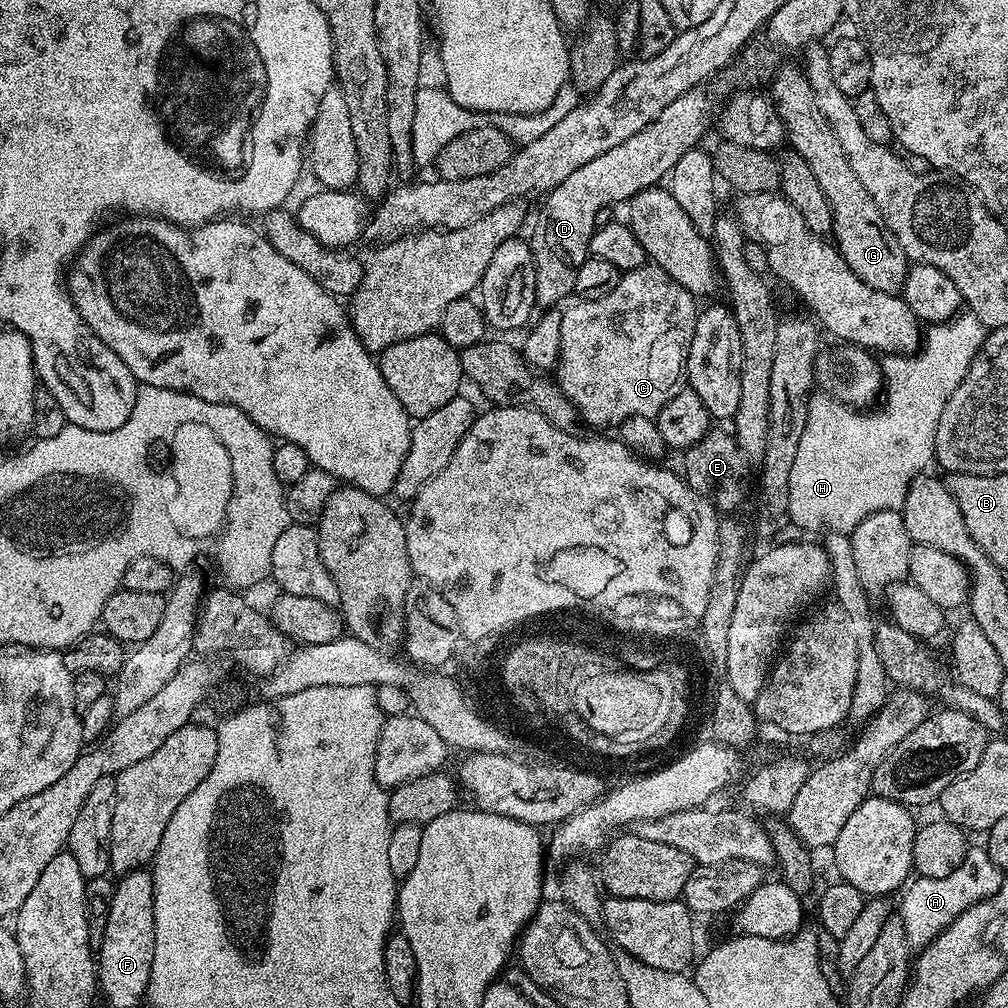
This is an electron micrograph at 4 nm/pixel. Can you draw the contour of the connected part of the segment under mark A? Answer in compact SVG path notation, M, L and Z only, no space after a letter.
M969 847L966 858L954 874L946 874L946 878L926 878L925 876L913 879L903 889L900 900L898 918L904 923L904 933L909 945L913 949L923 949L925 944L938 935L939 932L951 926L963 912L974 906L979 900L986 900L993 896L1002 886L1005 873L994 862L990 862L987 847Z

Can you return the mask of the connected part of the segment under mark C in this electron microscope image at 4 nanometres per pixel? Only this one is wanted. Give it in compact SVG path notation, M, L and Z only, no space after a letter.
M645 262L633 272L623 273L610 294L593 300L577 299L576 304L569 303L569 308L563 309L560 354L554 367L554 379L562 394L574 402L585 425L616 430L634 415L656 417L662 406L674 398L676 392L668 392L666 388L678 376L680 358L664 360L664 352L658 350L664 348L660 346L664 344L662 338L652 342L654 338L650 336L654 336L652 320L658 316L670 322L668 328L686 328L686 324L680 324L686 322L680 314L698 314L697 297L686 298L686 293L674 278L666 280L666 270Z

